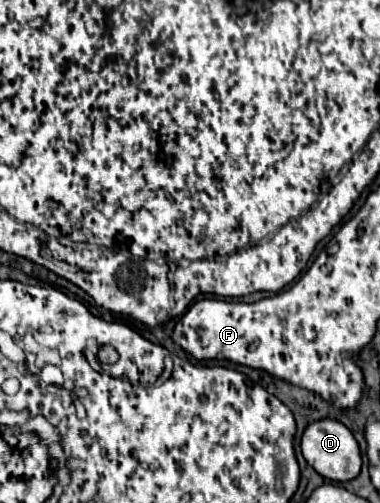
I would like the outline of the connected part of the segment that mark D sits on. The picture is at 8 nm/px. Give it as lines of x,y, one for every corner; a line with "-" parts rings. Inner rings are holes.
322,419
322,421
314,421
310,423
300,439
300,449
302,455
306,459
308,465
312,465
322,477
330,479
330,481
350,481
360,473
362,467
362,457
360,457
360,449
356,439
352,437
352,433
348,431
346,425
342,425
340,421
334,419

